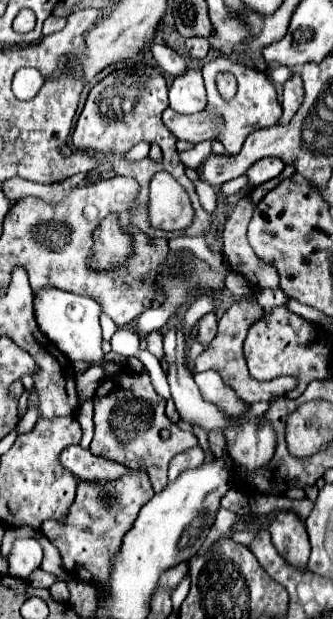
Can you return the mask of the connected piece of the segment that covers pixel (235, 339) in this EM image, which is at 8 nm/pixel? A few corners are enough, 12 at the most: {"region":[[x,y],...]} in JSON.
{"region":[[235,303],[195,361],[247,405],[283,397],[295,377],[255,381],[243,341],[259,305]]}

